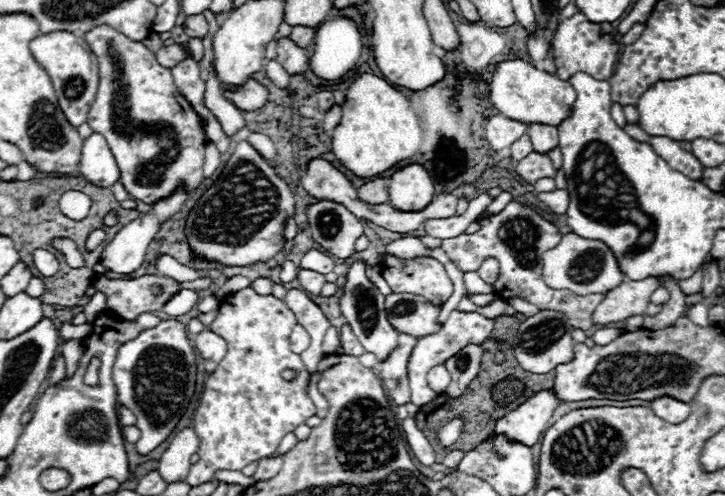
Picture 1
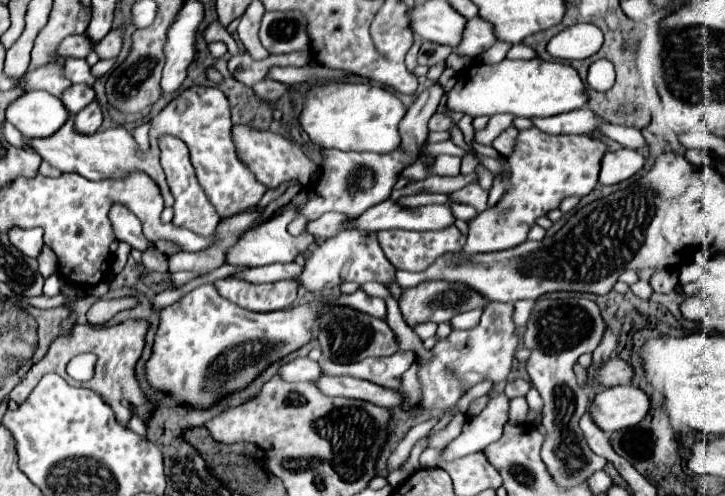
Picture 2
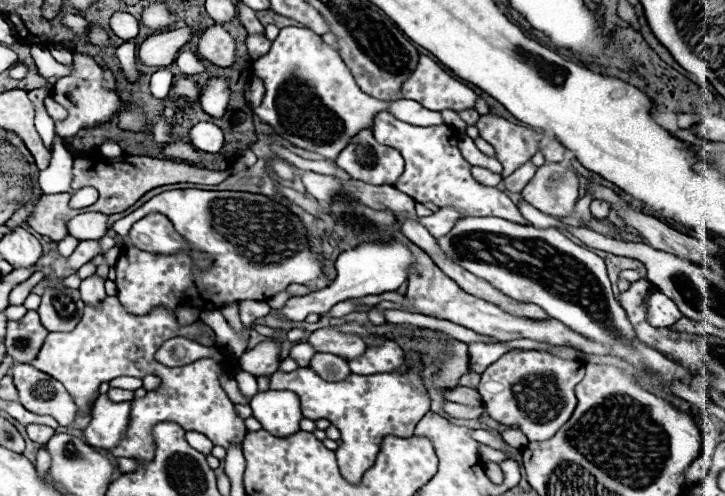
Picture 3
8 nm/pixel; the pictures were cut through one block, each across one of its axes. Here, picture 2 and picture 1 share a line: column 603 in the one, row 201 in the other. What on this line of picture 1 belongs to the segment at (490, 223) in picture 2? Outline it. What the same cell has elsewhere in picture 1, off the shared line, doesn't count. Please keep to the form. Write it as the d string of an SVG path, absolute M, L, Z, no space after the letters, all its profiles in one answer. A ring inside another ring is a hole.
M110 26L92 28L84 40L100 66L100 86L88 112L88 126L106 138L126 192L148 206L174 194L180 184L194 192L204 180L202 166L208 140L200 116L176 90L172 72L160 66L142 42L132 42Z

